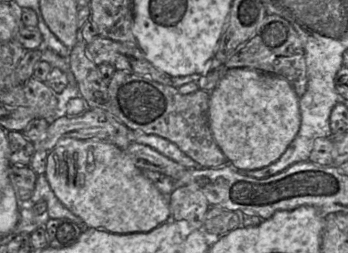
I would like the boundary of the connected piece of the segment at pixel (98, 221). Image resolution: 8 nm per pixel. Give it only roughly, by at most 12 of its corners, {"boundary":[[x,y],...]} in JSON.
{"boundary":[[65,139],[44,173],[85,228],[149,232],[167,196],[127,154]]}

